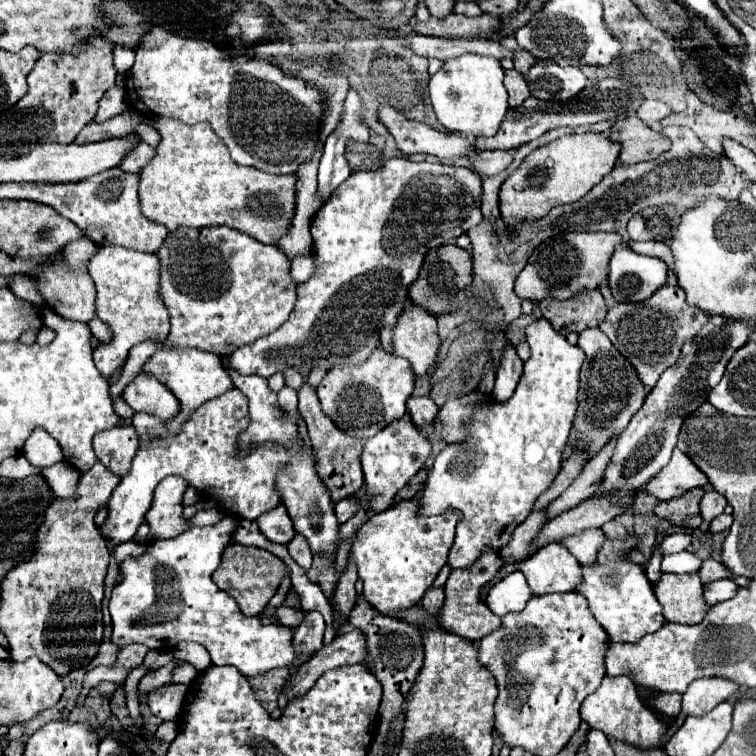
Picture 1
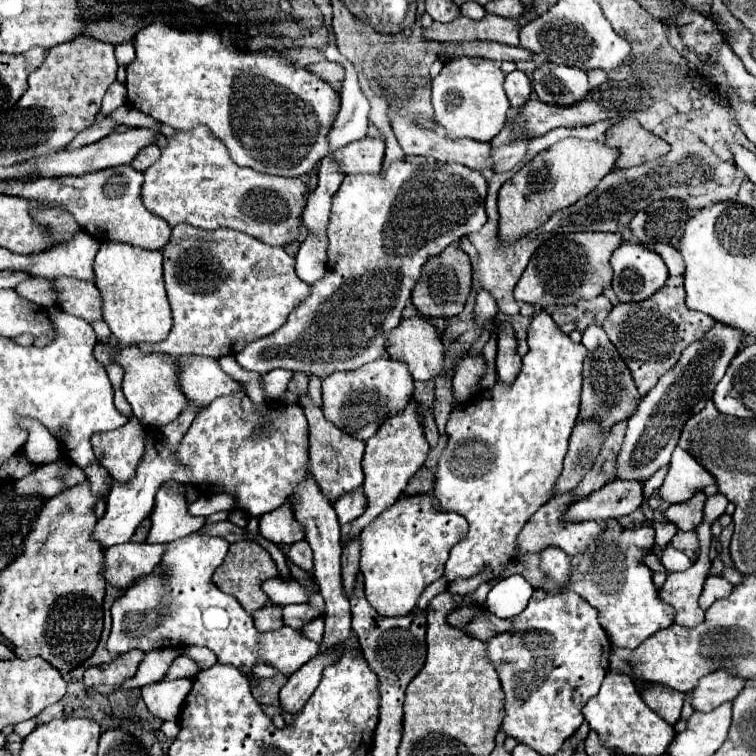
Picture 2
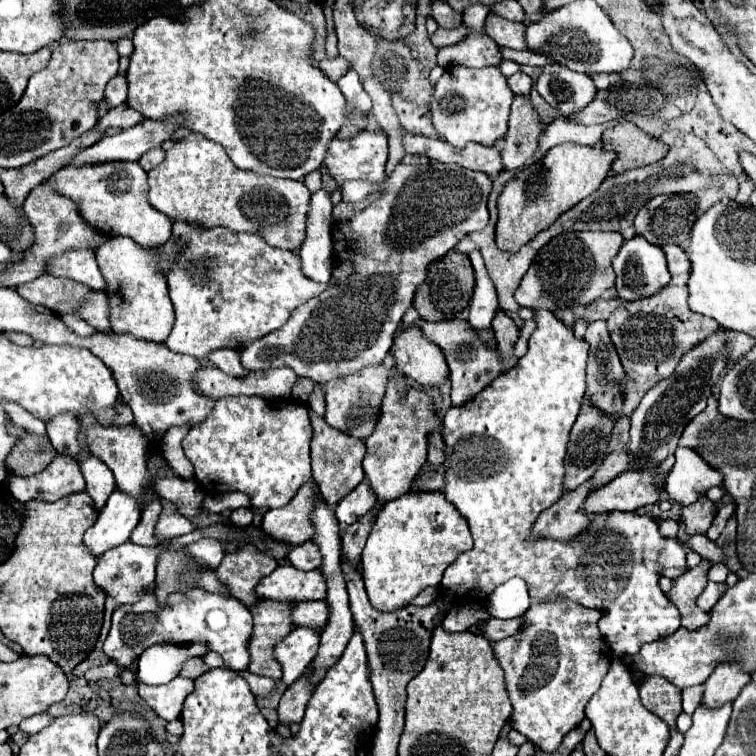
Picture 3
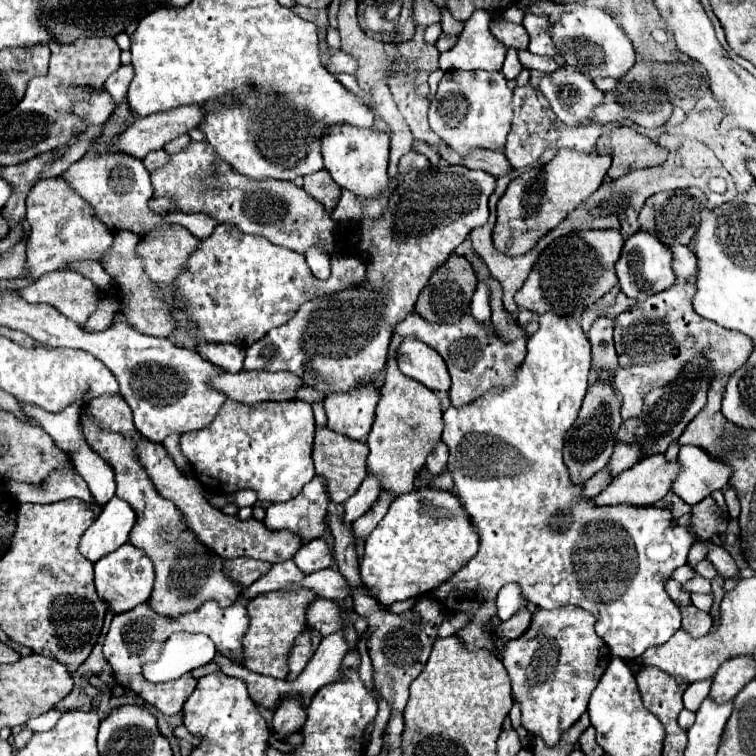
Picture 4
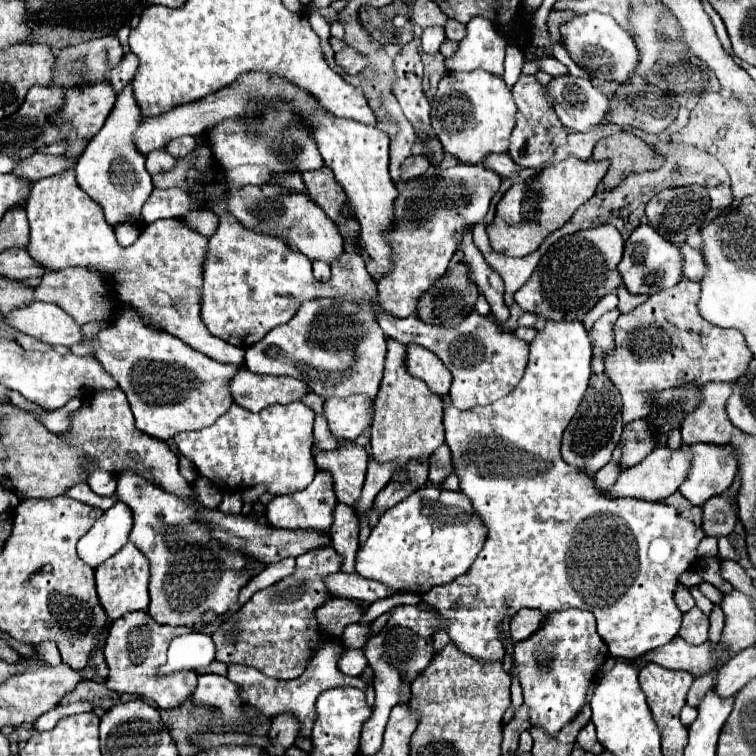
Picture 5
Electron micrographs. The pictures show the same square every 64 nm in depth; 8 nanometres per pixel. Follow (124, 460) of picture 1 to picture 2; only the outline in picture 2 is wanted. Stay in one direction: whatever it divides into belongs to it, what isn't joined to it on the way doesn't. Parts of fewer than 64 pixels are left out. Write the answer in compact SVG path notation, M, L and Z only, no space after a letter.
M130 418L112 432L96 432L90 442L96 460L116 482L126 484L136 476L136 468L142 460L146 430L136 418Z

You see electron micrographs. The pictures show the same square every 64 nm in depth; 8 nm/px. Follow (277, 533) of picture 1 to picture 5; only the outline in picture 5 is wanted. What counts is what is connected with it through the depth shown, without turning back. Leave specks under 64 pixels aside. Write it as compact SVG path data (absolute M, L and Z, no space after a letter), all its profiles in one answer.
M316 470L316 476L314 476L312 484L308 484L308 488L304 488L300 492L284 494L284 496L274 496L266 506L266 514L268 514L268 520L274 528L288 528L288 530L300 528L300 530L328 532L328 528L334 522L336 502L338 500L336 500L336 494L334 494L334 484L332 484L330 472Z

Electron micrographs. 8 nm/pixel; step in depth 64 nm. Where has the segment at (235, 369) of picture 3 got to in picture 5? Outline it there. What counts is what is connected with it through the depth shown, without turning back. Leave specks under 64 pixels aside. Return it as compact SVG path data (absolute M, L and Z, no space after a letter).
M74 168L56 176L34 182L32 196L26 204L30 222L30 256L48 270L68 266L90 266L114 278L116 290L124 304L130 304L146 320L198 348L206 356L224 364L242 364L244 348L236 348L212 336L200 318L202 302L202 266L208 252L208 238L192 230L184 220L162 218L142 228L140 238L124 248L116 242L114 228L106 222L102 206L84 196L76 182Z

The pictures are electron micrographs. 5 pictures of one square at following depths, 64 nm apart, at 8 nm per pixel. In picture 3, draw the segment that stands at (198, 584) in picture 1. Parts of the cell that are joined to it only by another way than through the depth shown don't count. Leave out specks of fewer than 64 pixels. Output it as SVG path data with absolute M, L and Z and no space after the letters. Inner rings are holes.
M202 538L190 546L186 546L188 554L196 558L198 564L202 566L212 566L212 568L218 568L222 558L224 558L224 548L222 548L222 542L218 540L212 540L212 538ZM148 590L140 602L132 606L120 606L112 616L112 628L104 642L104 652L120 668L130 668L140 654L160 642L178 642L180 638L206 640L208 646L218 652L232 670L248 668L248 640L252 634L252 614L236 598L224 598L220 594L208 594L204 590L188 590L188 600L182 602L184 594L172 594L170 606L160 608L154 592ZM298 626L276 646L274 652L282 664L284 670L282 680L286 686L296 682L296 678L300 678L300 674L308 668L308 664L318 652L318 642L320 642L318 632L314 632L312 628Z

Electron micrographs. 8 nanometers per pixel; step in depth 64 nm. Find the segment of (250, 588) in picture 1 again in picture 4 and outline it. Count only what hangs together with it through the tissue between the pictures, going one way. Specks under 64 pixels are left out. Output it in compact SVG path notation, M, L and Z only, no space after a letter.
M234 558L226 562L226 574L240 582L242 588L248 588L252 582L256 582L262 574L266 574L272 568L270 562L262 562L262 560L252 560L252 558Z

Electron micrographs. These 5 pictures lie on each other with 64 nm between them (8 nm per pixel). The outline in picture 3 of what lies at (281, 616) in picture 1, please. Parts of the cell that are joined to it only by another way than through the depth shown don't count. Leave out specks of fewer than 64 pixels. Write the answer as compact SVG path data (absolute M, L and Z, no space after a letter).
M322 600L298 602L298 606L294 606L292 616L294 616L296 626L324 628L328 624L328 604L322 602Z

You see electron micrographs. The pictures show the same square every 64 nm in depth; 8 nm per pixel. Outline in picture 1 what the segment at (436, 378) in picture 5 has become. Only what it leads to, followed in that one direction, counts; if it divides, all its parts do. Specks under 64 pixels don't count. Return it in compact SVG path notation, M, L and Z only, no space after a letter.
M412 306L402 310L402 314L398 316L398 322L394 326L382 328L380 332L380 340L382 340L382 348L388 354L406 358L410 362L410 368L416 376L422 376L428 372L430 366L436 364L438 358L438 350L440 350L440 338L438 338L438 328L436 328L436 318L432 314L428 314L424 308L420 306Z

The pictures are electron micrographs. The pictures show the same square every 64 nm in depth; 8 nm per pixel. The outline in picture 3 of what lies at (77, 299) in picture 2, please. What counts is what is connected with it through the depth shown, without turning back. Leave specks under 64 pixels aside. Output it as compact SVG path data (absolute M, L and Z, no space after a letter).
M90 292L84 308L80 308L80 318L94 330L110 330L110 304L106 292Z

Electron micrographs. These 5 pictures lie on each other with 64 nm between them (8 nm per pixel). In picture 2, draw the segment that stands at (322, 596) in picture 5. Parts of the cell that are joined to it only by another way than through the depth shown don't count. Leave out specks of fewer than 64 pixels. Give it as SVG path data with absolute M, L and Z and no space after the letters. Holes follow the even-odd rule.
M300 540L300 542L292 544L288 548L288 560L294 562L302 570L312 570L312 566L314 566L314 554L312 554L312 548L308 546L308 542ZM266 604L264 608L256 610L252 616L254 616L256 628L260 628L258 632L270 632L270 630L278 630L278 628L284 626L284 620L282 620L282 606ZM256 662L254 664L254 668L252 668L252 674L254 676L258 676L258 678L272 678L272 676L276 676L278 674L278 670L272 666L272 664L268 664L268 662Z

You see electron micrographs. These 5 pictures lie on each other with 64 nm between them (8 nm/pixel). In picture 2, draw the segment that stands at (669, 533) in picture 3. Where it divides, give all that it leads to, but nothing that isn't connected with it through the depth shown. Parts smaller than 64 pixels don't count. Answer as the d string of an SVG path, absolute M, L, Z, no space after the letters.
M669 521L654 522L653 526L656 532L653 553L660 560L663 548L677 533L677 527Z

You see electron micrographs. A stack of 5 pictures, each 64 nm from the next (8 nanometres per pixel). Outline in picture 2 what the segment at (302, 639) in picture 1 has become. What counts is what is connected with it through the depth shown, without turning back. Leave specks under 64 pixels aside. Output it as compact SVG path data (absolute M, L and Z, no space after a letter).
M322 618L312 620L310 624L306 624L306 626L302 628L302 632L304 632L304 636L310 636L310 640L320 642L320 640L322 640L322 632L324 632L324 622L322 622Z

